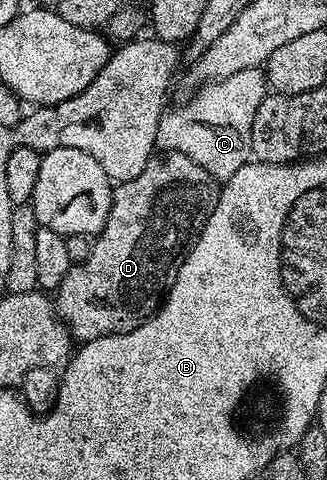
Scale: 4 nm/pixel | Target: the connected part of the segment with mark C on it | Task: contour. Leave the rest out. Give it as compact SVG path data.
M262 68L237 71L235 75L229 75L220 81L210 82L192 92L191 97L184 105L176 109L168 108L163 114L161 123L157 127L156 146L160 150L180 153L193 163L205 167L209 175L213 175L216 181L222 183L230 179L241 167L252 160L251 132L253 131L253 115L257 115L257 107L261 107L264 97L268 96L269 86Z

